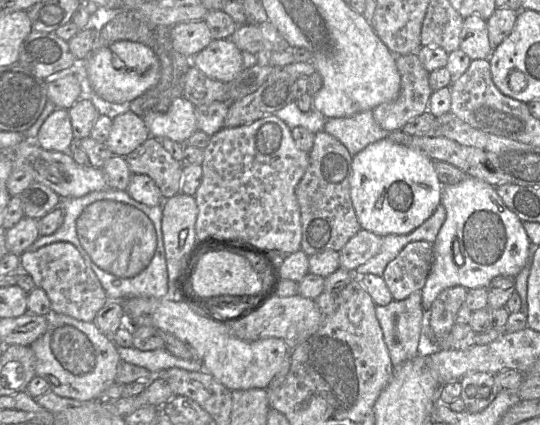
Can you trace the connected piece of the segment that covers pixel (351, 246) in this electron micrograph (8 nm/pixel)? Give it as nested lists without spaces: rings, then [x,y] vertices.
[[[368,230],[358,231],[339,251],[340,268],[354,271],[379,253],[382,237]]]

